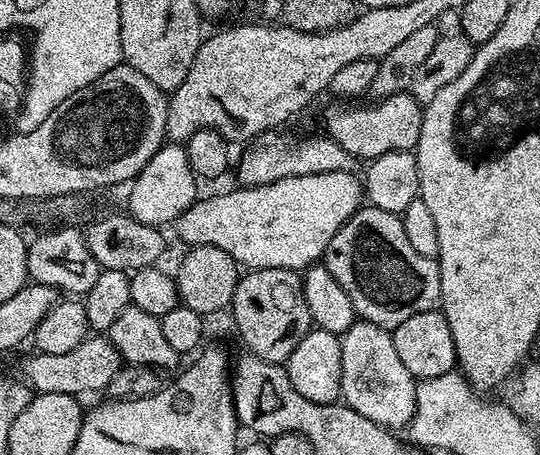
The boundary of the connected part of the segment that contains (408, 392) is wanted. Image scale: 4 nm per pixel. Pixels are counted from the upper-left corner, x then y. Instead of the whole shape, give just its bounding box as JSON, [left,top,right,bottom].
[340,320,417,428]

